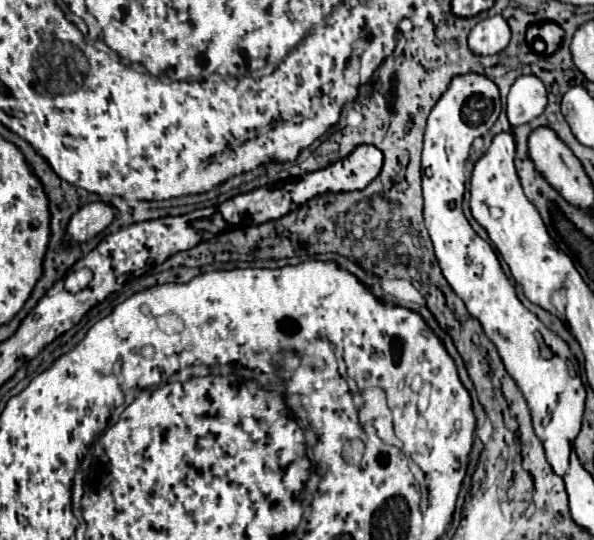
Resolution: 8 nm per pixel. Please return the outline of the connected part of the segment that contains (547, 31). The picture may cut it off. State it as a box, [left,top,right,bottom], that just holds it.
[526,22,564,54]

